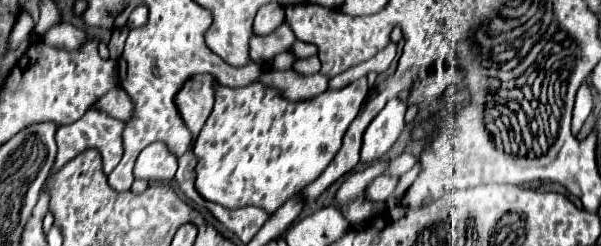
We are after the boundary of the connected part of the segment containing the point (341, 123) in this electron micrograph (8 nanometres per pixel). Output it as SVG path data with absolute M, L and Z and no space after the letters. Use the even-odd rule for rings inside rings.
M368 78L304 102L290 102L278 90L258 82L246 88L218 86L206 128L192 150L198 160L196 190L202 198L226 208L260 206L272 214L324 172L366 94Z

